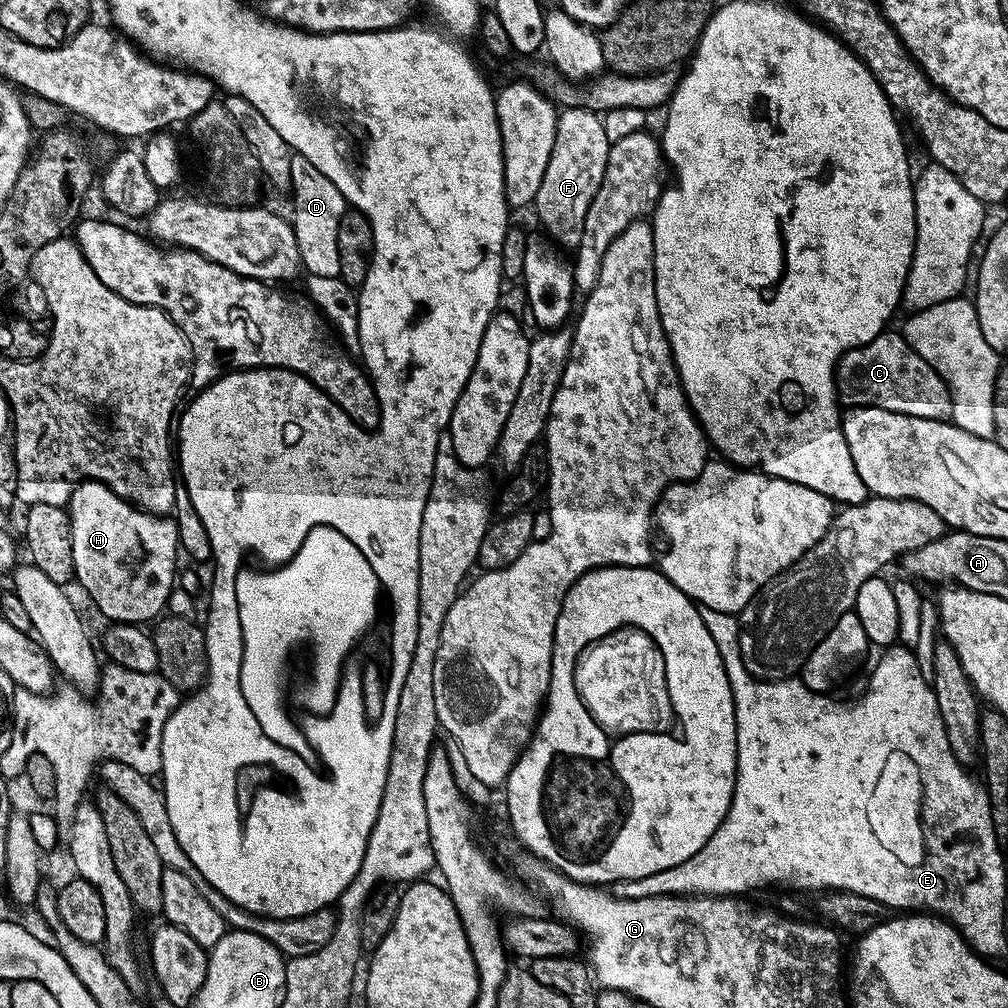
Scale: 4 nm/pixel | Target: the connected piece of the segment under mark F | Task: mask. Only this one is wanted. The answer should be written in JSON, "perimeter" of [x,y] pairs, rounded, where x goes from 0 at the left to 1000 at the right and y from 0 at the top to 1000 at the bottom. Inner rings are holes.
{"perimeter":[[[563,105],[553,114],[550,149],[546,149],[546,161],[538,176],[538,185],[534,185],[530,209],[536,217],[535,225],[557,247],[569,248],[577,240],[581,210],[601,173],[604,146],[599,120],[586,107]]]}

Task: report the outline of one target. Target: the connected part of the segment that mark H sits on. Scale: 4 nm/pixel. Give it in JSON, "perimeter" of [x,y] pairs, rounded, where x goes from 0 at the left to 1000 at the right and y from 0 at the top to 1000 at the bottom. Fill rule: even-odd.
{"perimeter":[[[95,476],[76,479],[66,498],[65,507],[71,514],[74,574],[77,579],[79,575],[80,581],[87,586],[88,593],[95,598],[104,616],[134,620],[143,617],[139,615],[154,616],[164,606],[167,590],[176,578],[175,548],[177,552],[179,531],[175,528],[174,515],[144,508]]]}

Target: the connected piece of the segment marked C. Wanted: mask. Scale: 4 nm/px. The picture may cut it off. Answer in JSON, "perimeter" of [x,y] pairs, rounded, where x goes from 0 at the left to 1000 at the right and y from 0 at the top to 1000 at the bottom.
{"perimeter":[[[878,327],[863,339],[844,345],[829,362],[830,394],[840,404],[866,404],[921,417],[941,416],[944,393],[929,367],[897,338],[892,328]]]}

